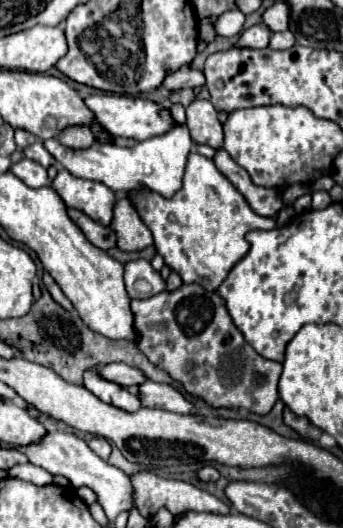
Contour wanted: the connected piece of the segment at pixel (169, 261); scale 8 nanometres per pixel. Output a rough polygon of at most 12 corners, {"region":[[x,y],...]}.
{"region":[[190,153],[166,199],[128,191],[184,283],[216,291],[274,229],[214,161]]}

